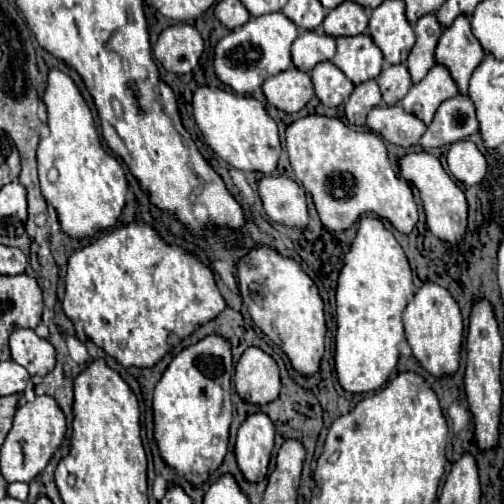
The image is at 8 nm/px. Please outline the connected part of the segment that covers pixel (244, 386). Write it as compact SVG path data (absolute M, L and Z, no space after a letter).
M247 348L235 366L235 390L247 404L269 404L281 390L277 362L261 348Z

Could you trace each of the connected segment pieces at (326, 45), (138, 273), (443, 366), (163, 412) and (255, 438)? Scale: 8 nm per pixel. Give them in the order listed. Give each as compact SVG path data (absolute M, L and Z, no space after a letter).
M301 32L291 46L291 56L301 72L311 72L319 62L335 56L335 38L319 32Z
M139 222L75 250L65 284L65 316L81 320L87 338L125 368L155 366L197 326L211 322L227 308L207 266L183 248L167 246L153 228Z
M425 282L415 298L403 312L403 326L407 342L413 350L415 360L433 376L451 376L459 370L461 342L463 342L463 320L457 302L439 284Z
M207 336L177 354L153 392L155 442L161 460L193 484L207 482L229 446L231 424L231 346L221 336Z
M251 414L241 424L235 442L237 466L247 482L261 482L267 476L275 440L275 426L265 414Z

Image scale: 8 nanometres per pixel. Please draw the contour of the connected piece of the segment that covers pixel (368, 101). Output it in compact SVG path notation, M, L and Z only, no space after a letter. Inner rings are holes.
M369 80L365 84L355 86L353 94L349 96L349 100L345 104L345 116L351 124L363 126L367 114L381 104L383 104L383 98L381 98L379 86L375 84L375 80Z

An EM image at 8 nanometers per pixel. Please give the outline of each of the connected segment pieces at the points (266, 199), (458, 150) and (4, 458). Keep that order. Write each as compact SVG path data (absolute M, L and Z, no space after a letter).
M265 176L259 182L259 196L263 200L267 216L273 222L297 230L307 230L309 212L305 202L305 190L295 180L285 176Z
M469 140L451 144L447 154L447 166L449 166L449 172L465 186L479 184L487 174L485 156Z
M37 396L33 402L23 404L13 420L13 428L1 448L1 474L7 482L31 482L53 458L63 444L67 420L53 396Z

